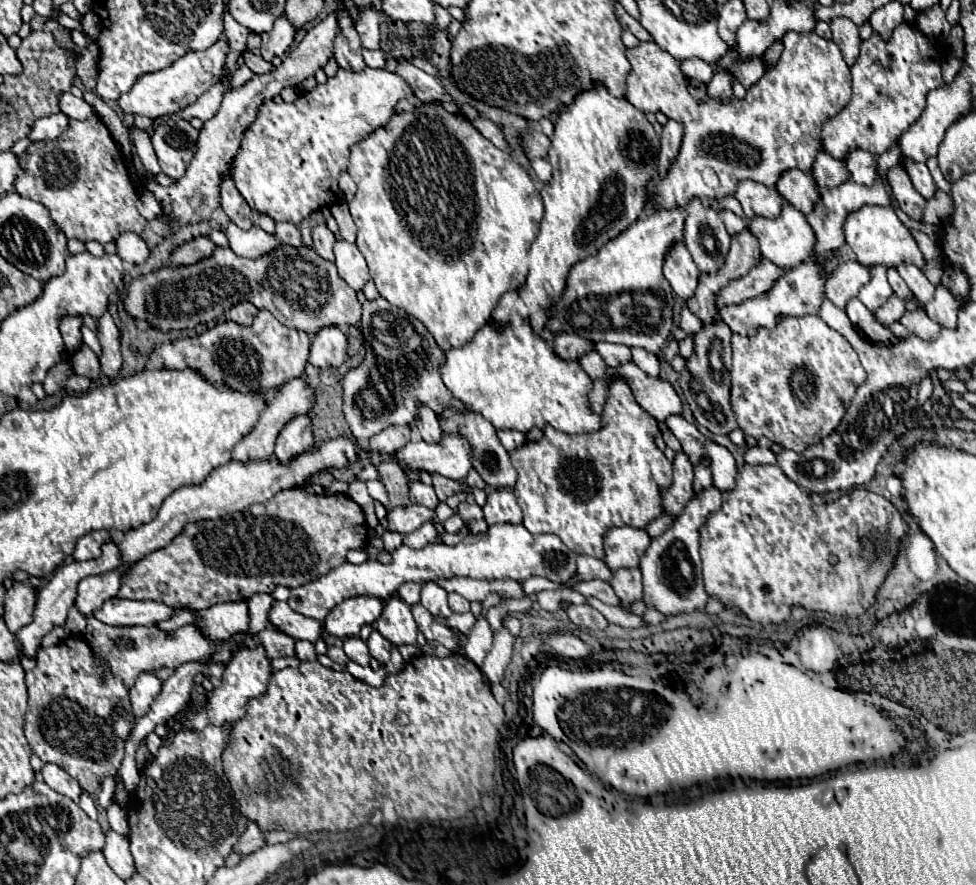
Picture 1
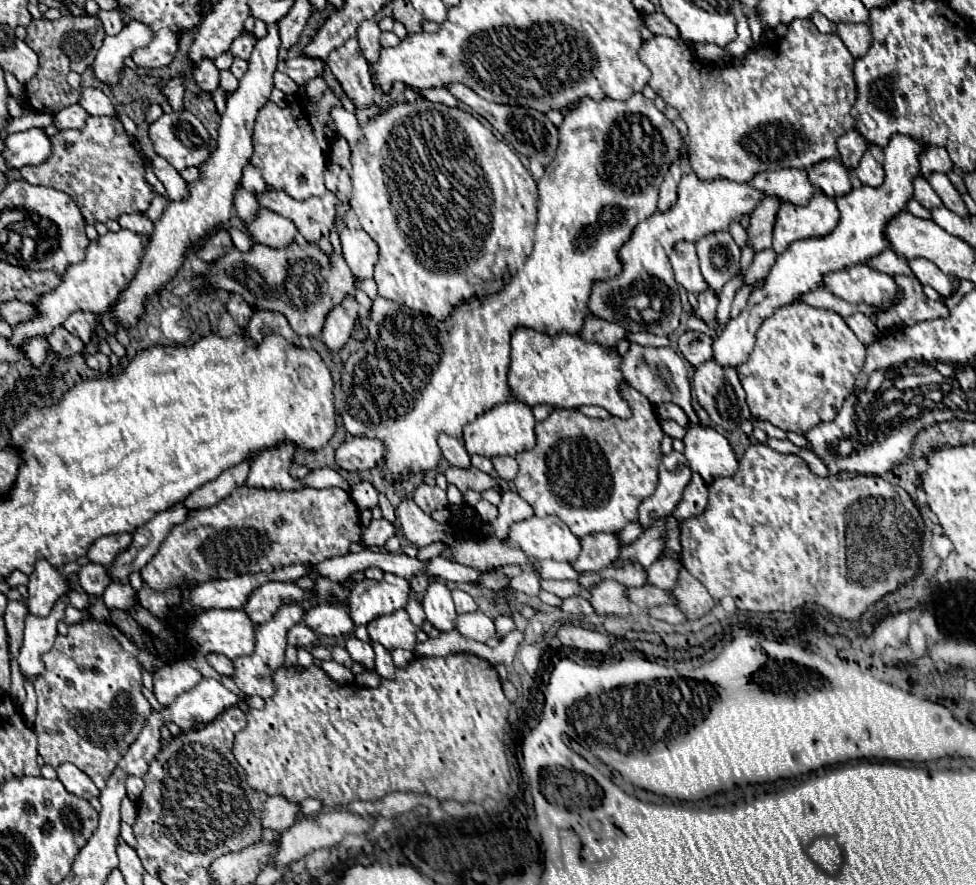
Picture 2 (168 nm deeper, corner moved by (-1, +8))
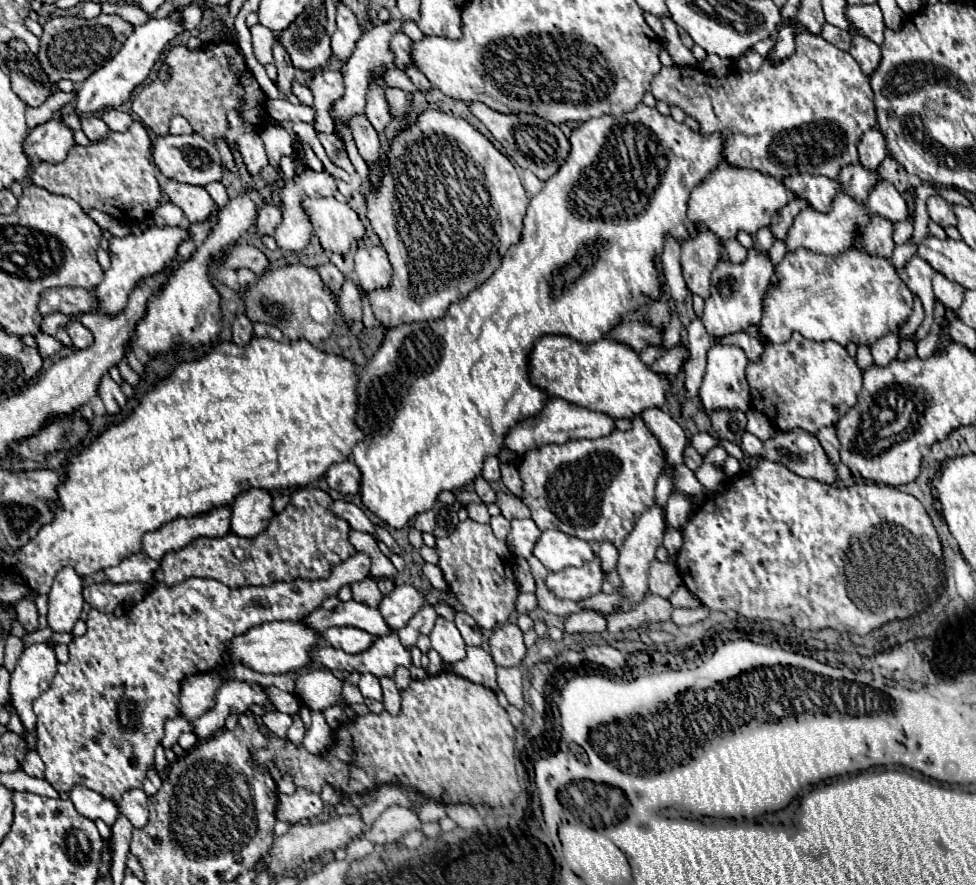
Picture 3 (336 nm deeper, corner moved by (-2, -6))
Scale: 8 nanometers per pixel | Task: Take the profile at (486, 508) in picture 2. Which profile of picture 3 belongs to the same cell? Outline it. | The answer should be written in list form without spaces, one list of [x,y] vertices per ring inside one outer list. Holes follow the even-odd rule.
[[[500,514],[500,516],[494,516],[494,518],[490,520],[490,528],[492,528],[492,532],[494,532],[494,536],[496,536],[498,540],[504,540],[506,534],[508,534],[510,522]]]

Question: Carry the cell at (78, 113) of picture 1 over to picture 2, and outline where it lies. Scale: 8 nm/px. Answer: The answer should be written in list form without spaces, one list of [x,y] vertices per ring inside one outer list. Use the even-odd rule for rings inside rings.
[[[85,88],[79,104],[91,114],[91,116],[115,116],[115,106],[109,100],[109,96],[105,96],[99,88]]]

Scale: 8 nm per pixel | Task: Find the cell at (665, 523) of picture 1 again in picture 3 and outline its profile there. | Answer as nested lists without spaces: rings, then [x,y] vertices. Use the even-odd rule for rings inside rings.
[[[600,544],[600,558],[602,558],[602,564],[604,564],[604,572],[610,572],[616,568],[618,564],[618,550],[614,544]]]

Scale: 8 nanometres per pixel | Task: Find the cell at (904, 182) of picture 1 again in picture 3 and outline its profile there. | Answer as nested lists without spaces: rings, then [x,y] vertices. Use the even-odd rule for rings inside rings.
[[[930,196],[928,202],[926,202],[926,206],[928,206],[930,218],[932,218],[936,224],[940,224],[942,228],[946,228],[946,226],[956,226],[956,216],[954,216],[954,212],[952,212],[952,206],[950,206],[944,198]]]

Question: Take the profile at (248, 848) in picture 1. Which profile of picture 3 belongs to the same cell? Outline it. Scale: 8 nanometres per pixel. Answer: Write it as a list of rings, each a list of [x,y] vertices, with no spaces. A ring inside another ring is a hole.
[[[296,790],[294,794],[278,794],[276,818],[288,824],[296,824],[298,820],[316,820],[322,816],[322,800],[320,796],[312,796],[310,792]]]

